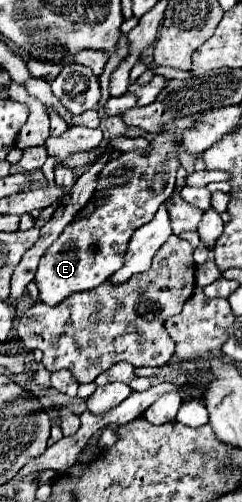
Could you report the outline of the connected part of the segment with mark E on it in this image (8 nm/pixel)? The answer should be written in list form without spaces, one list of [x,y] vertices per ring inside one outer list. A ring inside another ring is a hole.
[[[194,116],[176,118],[162,130],[162,134],[156,136],[156,140],[150,142],[146,152],[124,152],[106,164],[98,176],[96,188],[96,194],[102,194],[102,198],[92,200],[96,208],[86,218],[70,222],[40,260],[34,282],[44,304],[58,306],[58,302],[66,300],[70,294],[92,290],[106,282],[122,266],[130,236],[140,226],[148,224],[154,218],[158,206],[164,204],[174,192],[176,172],[180,168],[178,146],[182,132],[190,130],[194,122]],[[94,244],[96,250],[90,250]]]

